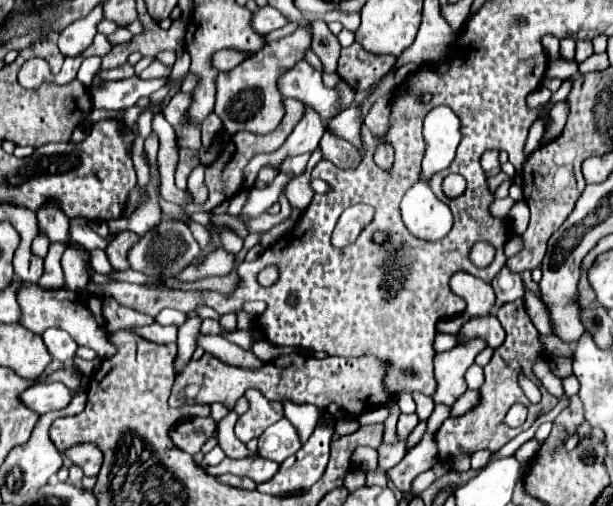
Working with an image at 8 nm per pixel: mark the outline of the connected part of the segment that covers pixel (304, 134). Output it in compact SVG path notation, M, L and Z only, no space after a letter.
M310 105L304 107L304 115L302 119L298 121L298 125L294 127L294 131L290 133L290 137L286 139L286 143L274 151L274 153L268 153L268 155L260 155L260 157L254 157L250 163L248 163L248 169L244 171L244 185L246 187L252 187L254 179L256 179L256 173L260 171L262 165L274 165L274 167L280 167L280 163L286 159L286 157L292 157L292 155L300 155L300 153L312 153L324 131L326 131L326 125L328 121Z

